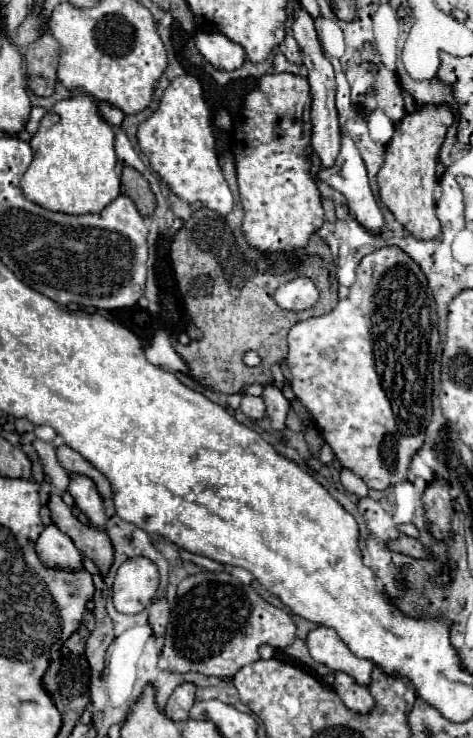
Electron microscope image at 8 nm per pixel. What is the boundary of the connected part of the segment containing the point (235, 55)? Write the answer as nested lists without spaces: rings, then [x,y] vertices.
[[[199,32],[195,36],[197,50],[217,68],[217,70],[235,70],[245,62],[245,50],[225,38],[219,32]]]

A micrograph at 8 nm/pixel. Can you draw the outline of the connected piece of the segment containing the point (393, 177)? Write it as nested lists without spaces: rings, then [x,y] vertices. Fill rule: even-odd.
[[[425,104],[395,126],[395,134],[387,146],[385,164],[377,174],[381,202],[393,212],[397,222],[419,240],[437,238],[441,232],[439,218],[435,214],[435,166],[441,144],[449,126],[453,124],[453,112],[449,104]]]

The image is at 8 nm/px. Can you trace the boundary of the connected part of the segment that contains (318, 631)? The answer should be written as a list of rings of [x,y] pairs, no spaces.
[[[317,626],[311,630],[307,634],[307,648],[317,662],[325,664],[333,672],[345,672],[361,686],[369,684],[373,662],[353,656],[333,628]]]

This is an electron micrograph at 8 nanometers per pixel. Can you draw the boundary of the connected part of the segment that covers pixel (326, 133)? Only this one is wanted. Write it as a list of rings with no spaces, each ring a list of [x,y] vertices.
[[[299,6],[295,12],[295,22],[293,22],[293,36],[303,52],[303,64],[307,66],[309,74],[307,80],[311,84],[311,96],[313,96],[313,108],[311,108],[311,122],[313,122],[313,150],[319,154],[321,164],[325,168],[333,166],[337,154],[339,154],[339,142],[341,142],[341,132],[339,132],[339,122],[337,122],[337,108],[335,108],[335,74],[331,62],[325,58],[325,52],[321,48],[321,42],[315,32],[313,18],[309,12]]]

